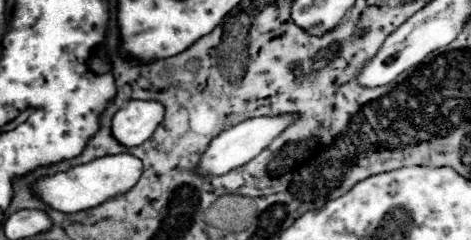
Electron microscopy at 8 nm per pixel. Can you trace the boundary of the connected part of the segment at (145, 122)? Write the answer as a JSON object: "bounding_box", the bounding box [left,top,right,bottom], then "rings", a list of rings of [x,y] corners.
{"bounding_box":[111,101,163,147],"rings":[[[129,101],[111,119],[111,135],[125,147],[147,141],[163,121],[163,105],[157,101]]]}

